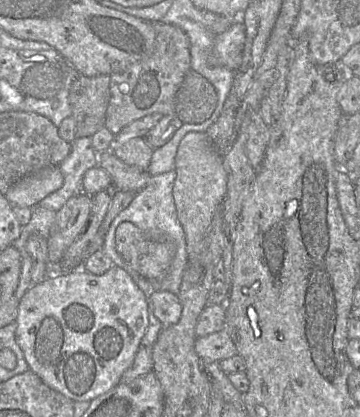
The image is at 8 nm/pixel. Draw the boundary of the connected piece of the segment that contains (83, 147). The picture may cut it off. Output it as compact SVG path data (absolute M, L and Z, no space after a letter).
M91 137L76 138L71 152L58 165L64 177L62 187L49 194L38 205L58 212L70 198L83 193L83 176L90 168L99 166L98 155Z

